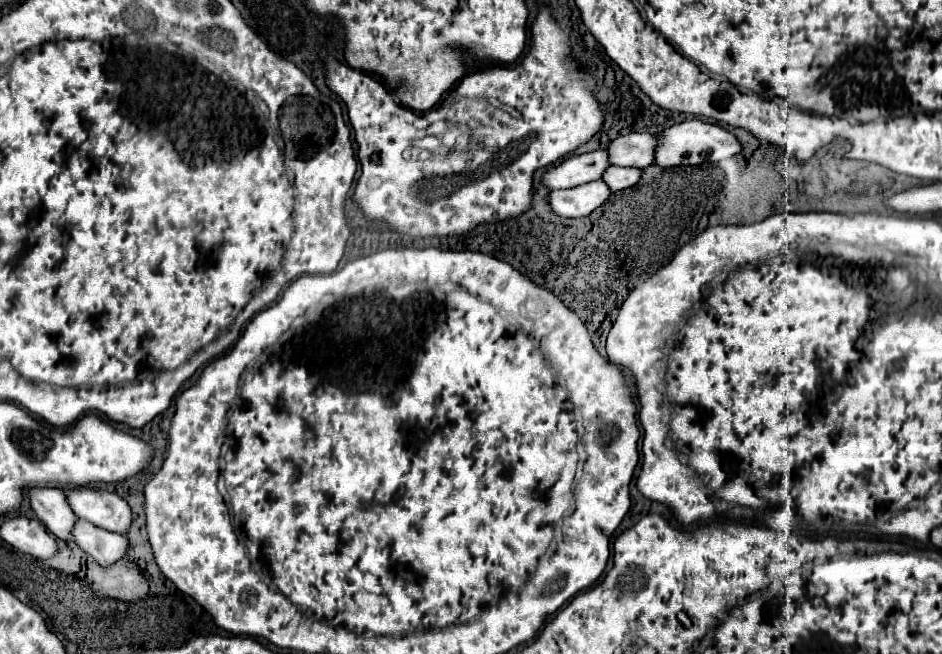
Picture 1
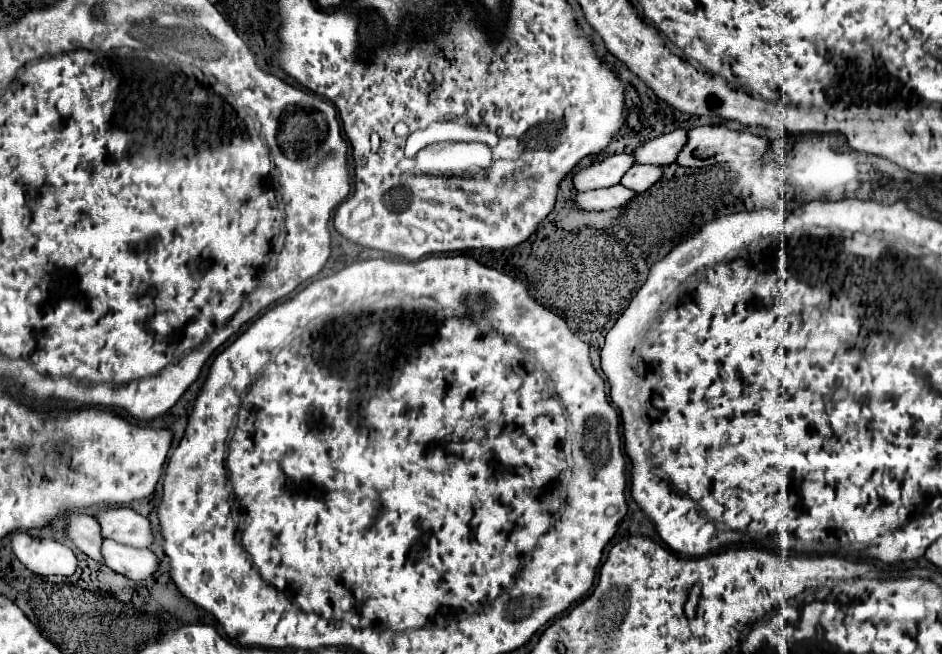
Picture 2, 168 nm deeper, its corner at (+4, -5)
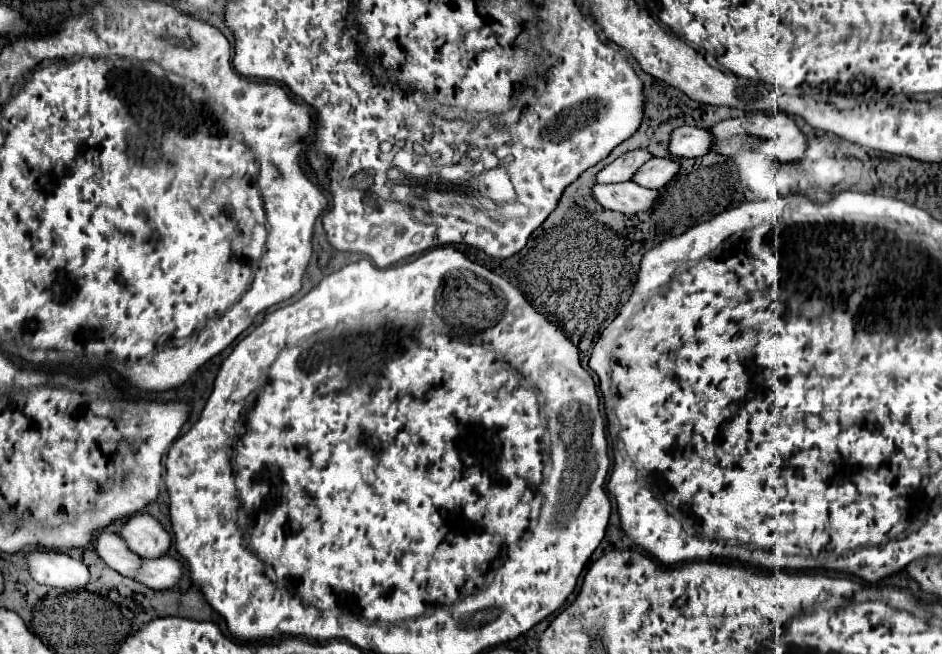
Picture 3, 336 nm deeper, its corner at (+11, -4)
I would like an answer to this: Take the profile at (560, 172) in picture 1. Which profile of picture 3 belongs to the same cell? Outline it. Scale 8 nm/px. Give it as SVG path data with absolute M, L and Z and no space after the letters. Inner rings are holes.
M633 150L627 152L623 156L619 156L615 162L611 162L609 166L605 166L599 174L597 174L597 182L599 184L611 184L611 182L627 182L633 180L635 172L647 162L651 160L653 154L649 154L647 150Z

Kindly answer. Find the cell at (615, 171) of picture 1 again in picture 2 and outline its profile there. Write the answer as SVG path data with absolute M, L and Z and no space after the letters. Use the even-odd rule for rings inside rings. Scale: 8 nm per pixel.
M634 165L622 177L622 185L632 189L634 193L642 193L650 189L662 177L662 169L656 165Z

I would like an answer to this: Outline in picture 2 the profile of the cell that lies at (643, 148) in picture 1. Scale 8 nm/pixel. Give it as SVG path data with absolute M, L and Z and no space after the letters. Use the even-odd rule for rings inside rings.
M676 129L672 133L664 133L656 139L650 139L632 151L632 157L638 165L670 165L676 161L678 149L686 143L686 131Z

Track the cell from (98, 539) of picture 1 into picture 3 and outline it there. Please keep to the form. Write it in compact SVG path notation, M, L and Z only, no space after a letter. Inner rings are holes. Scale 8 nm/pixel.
M163 556L163 558L143 560L135 580L139 580L141 584L145 584L153 590L169 590L181 580L181 576L183 576L181 562L177 562L169 556Z

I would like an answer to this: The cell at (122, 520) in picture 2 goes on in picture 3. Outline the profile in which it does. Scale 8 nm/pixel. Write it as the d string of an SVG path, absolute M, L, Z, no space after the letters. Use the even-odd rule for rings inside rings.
M149 514L131 516L119 530L121 538L129 544L133 552L141 558L165 556L171 548L171 536L165 528Z

